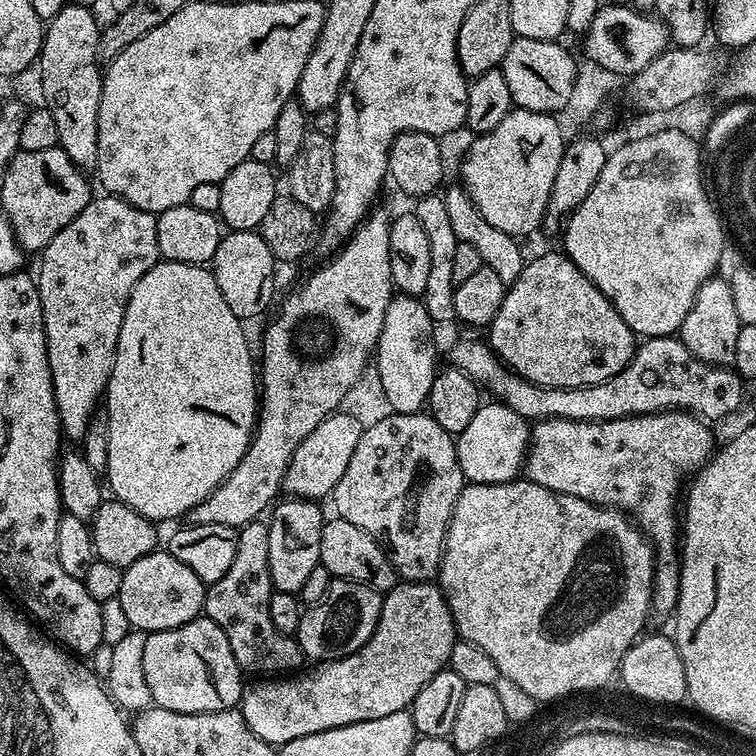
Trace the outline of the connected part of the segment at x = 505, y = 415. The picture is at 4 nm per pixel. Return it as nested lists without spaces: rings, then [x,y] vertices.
[[[481,403],[480,409],[470,418],[466,430],[455,437],[458,466],[465,481],[473,484],[501,484],[517,479],[526,464],[530,443],[530,424],[508,404]]]

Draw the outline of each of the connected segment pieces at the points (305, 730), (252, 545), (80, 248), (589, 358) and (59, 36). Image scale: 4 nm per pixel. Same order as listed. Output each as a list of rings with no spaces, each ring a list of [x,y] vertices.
[[[426,580],[397,582],[389,592],[383,593],[380,602],[378,626],[374,626],[374,634],[370,634],[370,638],[357,652],[349,656],[343,656],[337,660],[326,660],[317,663],[315,666],[312,666],[309,672],[301,671],[299,674],[292,674],[287,678],[257,679],[260,680],[257,684],[249,683],[244,691],[240,693],[238,711],[242,714],[242,718],[246,718],[246,726],[250,726],[250,730],[254,730],[254,734],[258,734],[258,738],[262,738],[267,744],[273,746],[279,746],[286,742],[294,742],[294,738],[306,738],[306,734],[318,734],[319,732],[334,730],[342,726],[350,726],[358,722],[370,722],[374,718],[386,718],[386,714],[398,714],[405,711],[411,705],[413,698],[418,694],[418,690],[422,690],[422,686],[426,686],[426,682],[430,682],[430,678],[434,678],[434,674],[445,671],[448,659],[450,658],[450,650],[457,638],[456,624],[453,622],[452,615],[448,609],[448,600],[435,583]]]
[[[263,519],[251,520],[245,528],[237,531],[236,541],[238,550],[234,550],[234,562],[230,562],[230,570],[226,570],[218,582],[207,585],[203,615],[213,620],[222,634],[226,634],[226,642],[230,642],[230,650],[234,650],[234,658],[245,673],[295,673],[301,667],[299,664],[305,663],[304,652],[295,636],[274,630],[274,622],[270,622],[270,598],[274,589],[270,578],[267,523]]]
[[[93,195],[92,201],[39,253],[40,276],[35,277],[36,289],[42,302],[42,322],[46,330],[48,365],[52,375],[52,389],[56,413],[60,419],[60,431],[76,442],[83,441],[86,430],[108,390],[108,379],[114,370],[114,358],[118,350],[118,334],[122,334],[122,318],[126,318],[126,306],[134,286],[161,259],[158,250],[156,216],[146,210],[138,210],[120,196]]]
[[[563,251],[544,252],[525,263],[522,274],[507,285],[502,306],[486,329],[486,343],[503,364],[518,373],[523,380],[540,388],[580,388],[583,384],[606,382],[632,361],[638,347],[638,337],[626,326],[622,314],[594,286],[578,266]]]
[[[72,2],[65,3],[53,20],[47,21],[44,45],[38,61],[40,92],[44,95],[42,104],[50,110],[50,114],[54,114],[54,123],[58,126],[58,147],[64,151],[66,158],[70,158],[70,162],[74,162],[74,166],[81,170],[95,169],[98,162],[98,106],[104,85],[100,55],[101,31],[101,25],[96,25],[96,16],[90,9]]]

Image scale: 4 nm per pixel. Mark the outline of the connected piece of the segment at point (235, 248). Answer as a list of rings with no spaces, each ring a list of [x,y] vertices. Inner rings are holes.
[[[256,230],[225,231],[210,262],[211,274],[218,282],[218,290],[222,290],[222,298],[226,298],[226,306],[230,306],[230,310],[234,310],[242,322],[249,322],[267,310],[268,303],[272,300],[272,279],[276,276],[276,267],[276,257]]]

